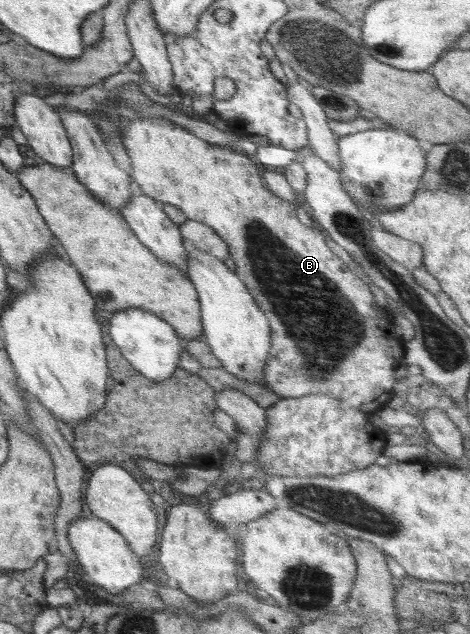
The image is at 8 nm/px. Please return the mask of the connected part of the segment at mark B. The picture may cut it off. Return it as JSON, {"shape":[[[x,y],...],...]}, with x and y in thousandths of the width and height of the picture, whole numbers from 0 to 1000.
{"shape":[[[266,175],[266,191],[260,197],[260,224],[268,241],[277,246],[281,256],[279,284],[289,287],[302,304],[315,311],[323,311],[340,320],[372,323],[387,336],[394,336],[404,347],[423,349],[445,355],[457,366],[483,383],[487,390],[485,399],[489,409],[502,418],[498,431],[519,445],[519,450],[534,461],[536,468],[545,473],[549,484],[562,492],[570,502],[577,519],[577,549],[564,573],[564,587],[560,599],[564,609],[596,628],[630,628],[643,623],[681,623],[685,632],[698,639],[698,629],[715,629],[719,636],[732,636],[736,642],[762,645],[762,648],[789,650],[800,640],[804,629],[813,620],[834,618],[838,607],[838,587],[857,576],[857,560],[862,552],[862,536],[838,525],[836,506],[843,500],[840,494],[817,494],[821,486],[800,487],[804,479],[796,475],[789,450],[772,445],[766,437],[753,434],[753,429],[740,423],[743,418],[721,409],[694,385],[696,371],[691,364],[672,352],[664,356],[651,356],[634,347],[630,330],[634,320],[621,320],[604,314],[596,314],[581,308],[564,297],[560,279],[555,278],[560,267],[551,260],[543,260],[534,248],[519,244],[513,238],[491,237],[483,229],[468,230],[464,227],[443,227],[430,219],[415,216],[409,210],[370,197],[353,188],[315,188],[294,183],[287,177]]]}

